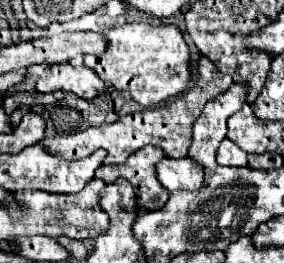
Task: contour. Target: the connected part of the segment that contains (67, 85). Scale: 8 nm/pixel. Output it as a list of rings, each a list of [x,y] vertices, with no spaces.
[[[64,63],[64,65],[52,65],[52,75],[38,79],[36,89],[40,93],[52,93],[60,89],[76,93],[82,99],[94,99],[96,95],[106,91],[106,85],[86,65],[74,67],[70,63]]]

